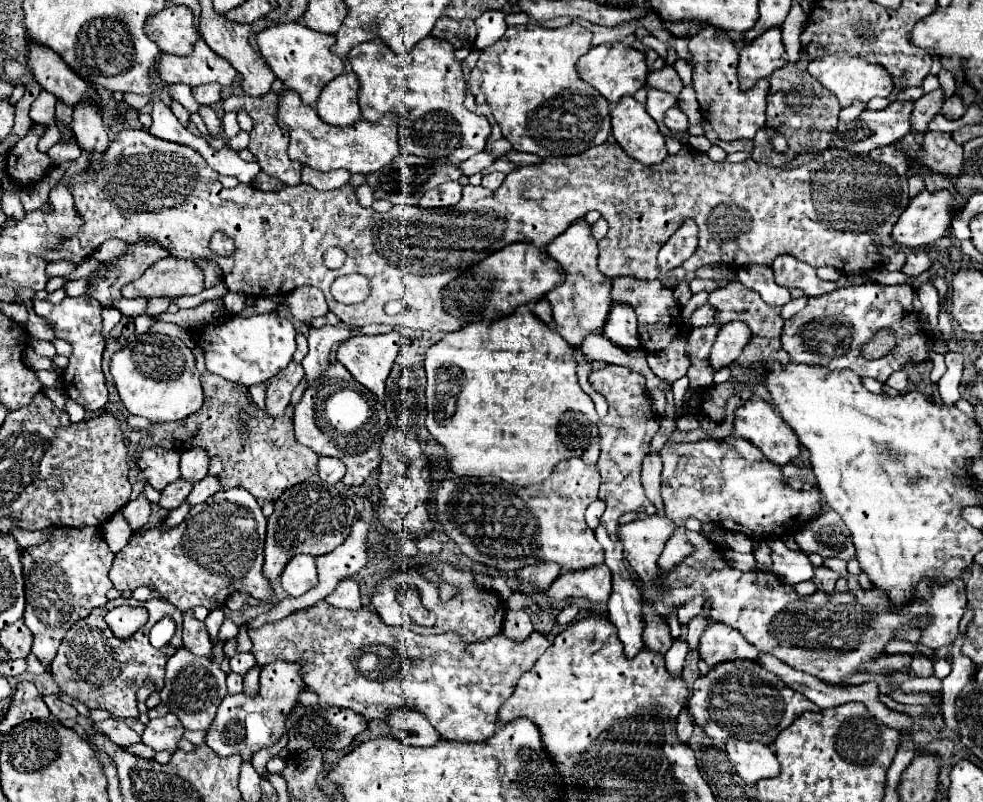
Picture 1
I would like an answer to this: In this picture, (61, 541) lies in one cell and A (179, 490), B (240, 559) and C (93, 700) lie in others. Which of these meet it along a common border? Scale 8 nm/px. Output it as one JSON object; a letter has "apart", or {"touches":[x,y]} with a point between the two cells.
{"A":"apart","B":{"touches":[108,571]},"C":{"touches":[72,625]}}

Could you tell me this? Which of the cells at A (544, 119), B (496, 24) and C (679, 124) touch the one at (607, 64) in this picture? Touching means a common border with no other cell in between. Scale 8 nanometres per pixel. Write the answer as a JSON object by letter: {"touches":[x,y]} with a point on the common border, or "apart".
{"A":{"touches":[586,81]},"B":"apart","C":"apart"}

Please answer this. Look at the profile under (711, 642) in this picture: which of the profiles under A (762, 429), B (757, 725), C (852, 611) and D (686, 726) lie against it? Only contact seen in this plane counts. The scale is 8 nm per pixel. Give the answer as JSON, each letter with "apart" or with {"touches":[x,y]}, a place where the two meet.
{"A":"apart","B":{"touches":[735,660]},"C":{"touches":[740,633]},"D":"apart"}

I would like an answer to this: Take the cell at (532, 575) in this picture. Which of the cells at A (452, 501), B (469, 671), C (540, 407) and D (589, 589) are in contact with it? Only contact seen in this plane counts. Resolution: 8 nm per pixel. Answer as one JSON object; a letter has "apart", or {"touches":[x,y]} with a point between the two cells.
{"A":{"touches":[542,561]},"B":"apart","C":"apart","D":{"touches":[551,583]}}

